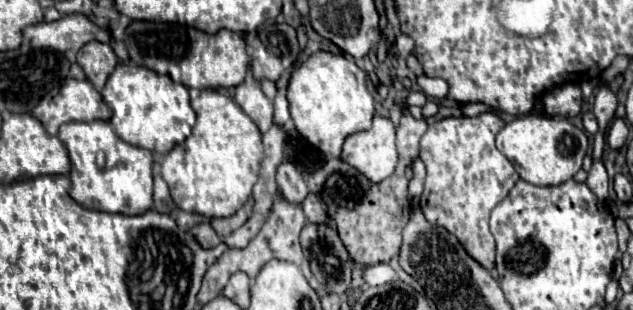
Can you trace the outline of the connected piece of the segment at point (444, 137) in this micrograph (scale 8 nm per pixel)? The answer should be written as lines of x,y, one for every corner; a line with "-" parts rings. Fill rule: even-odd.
484,112
474,118
462,116
438,120
430,124
424,132
418,156
426,164
426,186
422,194
422,212
426,220
452,232
460,240
460,244
464,244
464,250
486,270
494,268
494,236
490,232
490,212
498,202
502,202
508,196
508,192
520,178
512,162
494,146
494,138
502,130
502,126
504,122
492,112

